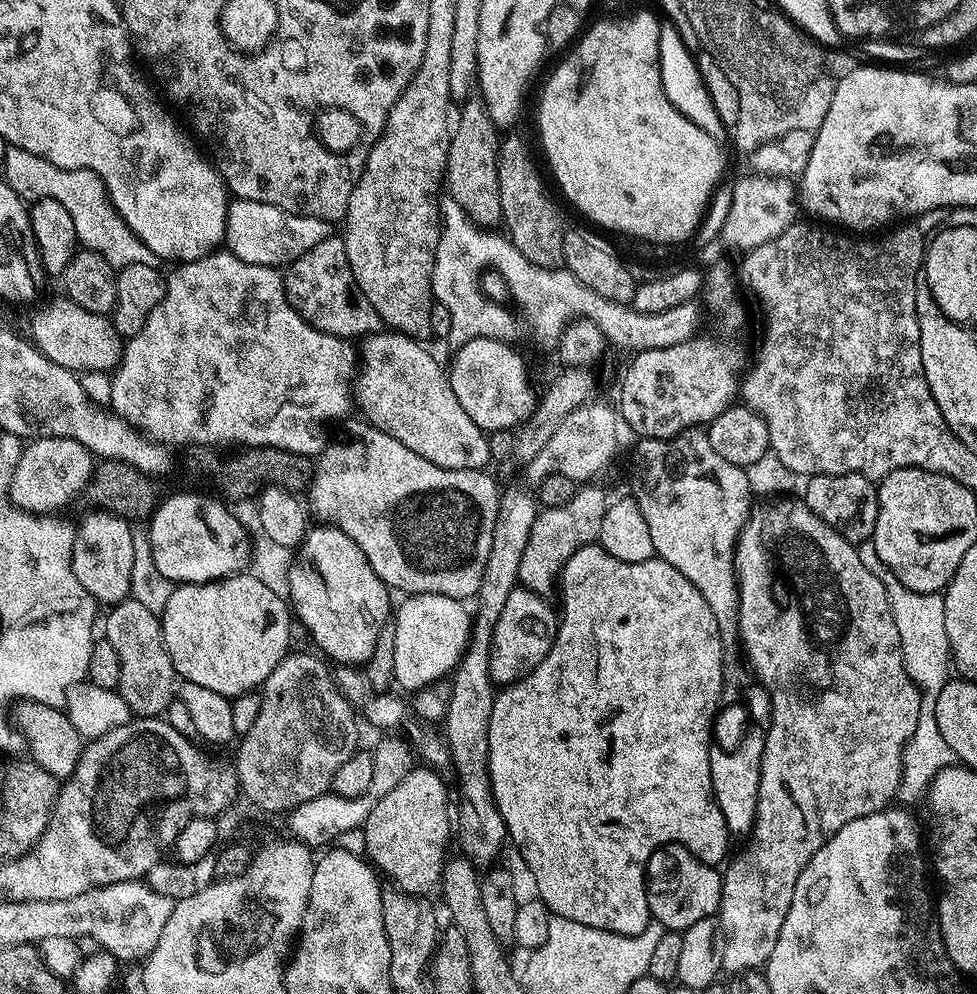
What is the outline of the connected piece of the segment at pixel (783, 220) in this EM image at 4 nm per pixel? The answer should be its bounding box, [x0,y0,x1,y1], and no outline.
[720,175,798,252]

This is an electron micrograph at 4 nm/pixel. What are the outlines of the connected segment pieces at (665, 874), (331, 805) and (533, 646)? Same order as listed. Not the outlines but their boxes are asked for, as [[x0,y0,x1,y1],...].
[[646,844,724,934],[287,734,414,850],[490,586,558,685]]

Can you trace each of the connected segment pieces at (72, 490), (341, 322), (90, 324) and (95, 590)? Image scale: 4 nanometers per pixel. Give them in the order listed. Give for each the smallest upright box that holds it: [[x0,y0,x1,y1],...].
[[8,436,94,514],[282,234,386,340],[27,296,125,374],[72,510,134,606]]

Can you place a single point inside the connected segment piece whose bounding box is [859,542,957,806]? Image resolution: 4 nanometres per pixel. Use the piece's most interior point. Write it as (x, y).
(921, 616)

